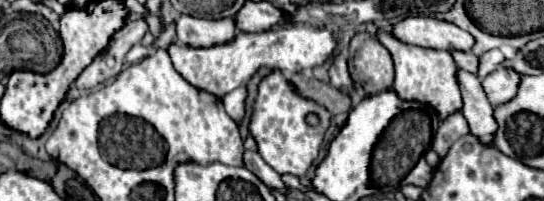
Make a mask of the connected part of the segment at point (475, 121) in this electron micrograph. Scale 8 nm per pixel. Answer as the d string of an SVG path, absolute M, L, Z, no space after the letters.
M457 70L457 82L463 96L463 116L469 122L471 134L475 134L481 142L491 144L497 122L493 118L493 106L489 104L479 78L471 72Z

